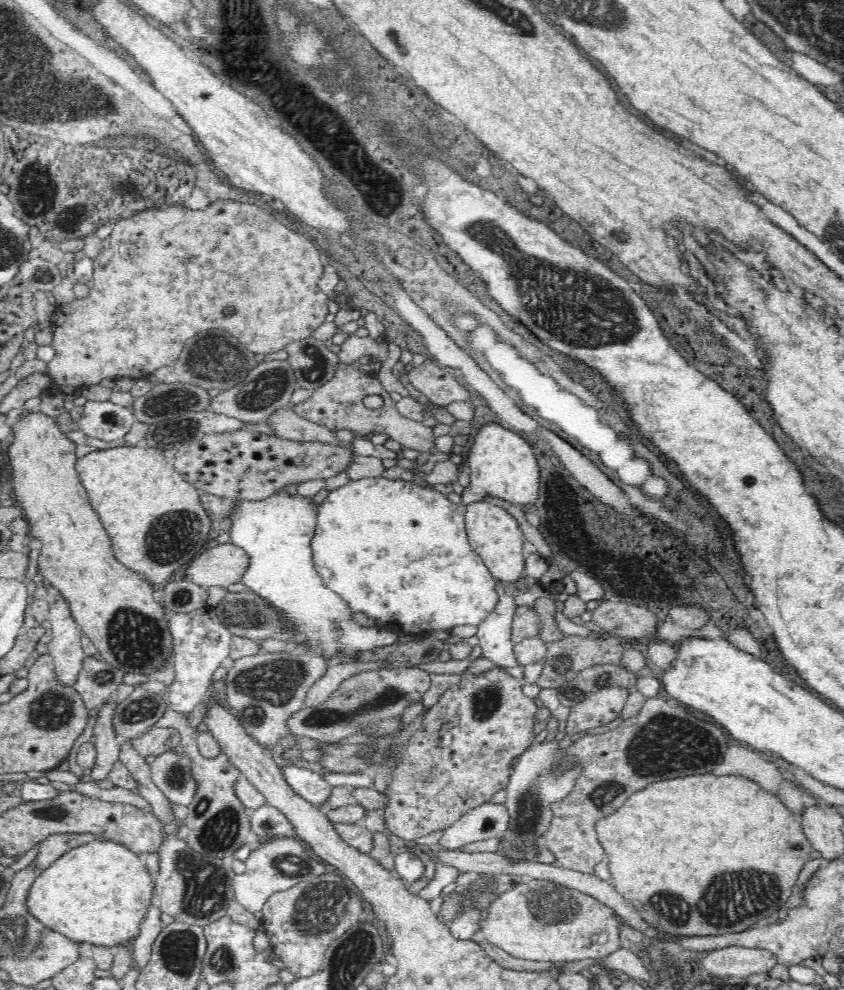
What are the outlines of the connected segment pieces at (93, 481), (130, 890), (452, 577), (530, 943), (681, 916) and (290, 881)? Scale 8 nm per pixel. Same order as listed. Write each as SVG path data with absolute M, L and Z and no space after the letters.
M152 443L136 446L120 444L116 448L94 449L76 460L75 470L91 505L108 532L114 558L151 585L162 586L182 564L188 564L206 549L210 519L200 504L199 490L183 480L175 470L172 458L164 456L158 448L152 448Z
M96 839L81 846L71 847L58 858L54 858L48 864L48 868L38 870L27 887L22 902L24 910L47 930L60 934L74 943L90 943L116 949L121 941L128 941L138 936L139 925L151 903L153 886L154 881L147 873L141 856L118 843Z
M362 478L350 481L343 486L331 490L326 494L326 498L316 507L314 512L314 530L310 540L310 558L314 563L314 571L322 579L322 583L344 601L350 610L363 612L368 618L374 618L377 626L382 626L398 635L427 635L432 630L449 630L460 624L474 624L490 616L496 604L498 604L498 592L496 591L496 578L485 565L482 557L474 552L467 540L464 530L464 517L460 512L460 505L447 499L442 493L426 488L413 482L404 480L388 480L388 478L378 478L378 500L380 506L384 508L398 508L398 510L374 510L374 480L376 478Z
M518 879L488 908L488 918L482 922L483 939L512 957L530 961L575 962L585 958L605 958L621 949L618 923L620 916L604 903L554 882Z
M708 771L702 774L688 774L686 776L674 776L668 780L660 780L654 784L644 786L642 790L630 794L620 808L606 814L604 818L594 820L594 832L598 837L598 844L602 847L605 857L608 858L608 871L610 871L611 884L618 890L621 896L632 904L644 922L656 930L656 934L672 937L709 937L712 934L726 934L726 932L742 932L750 926L754 926L764 916L774 914L778 906L782 906L794 886L794 878L798 876L798 870L808 860L810 850L813 850L811 842L802 833L800 818L796 813L786 808L779 797L771 791L766 791L760 785L733 775L718 776L715 772Z
M278 833L261 840L259 848L251 850L246 858L246 872L235 874L232 887L234 888L234 900L244 906L246 910L254 913L261 910L266 898L274 892L288 890L290 886L295 886L302 878L302 874L322 875L325 873L325 863L321 864L316 858L316 852L301 837L287 836Z

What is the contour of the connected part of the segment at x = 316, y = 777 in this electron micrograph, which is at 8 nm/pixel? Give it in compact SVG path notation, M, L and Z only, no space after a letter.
M287 763L282 767L286 782L296 791L298 796L314 806L330 804L331 785L314 766Z

